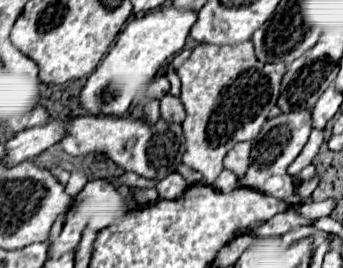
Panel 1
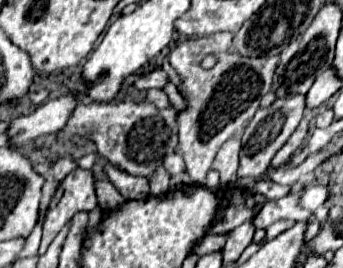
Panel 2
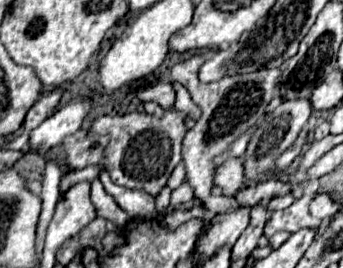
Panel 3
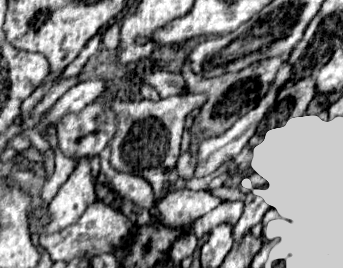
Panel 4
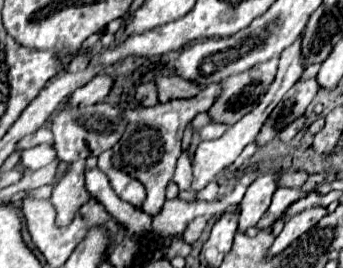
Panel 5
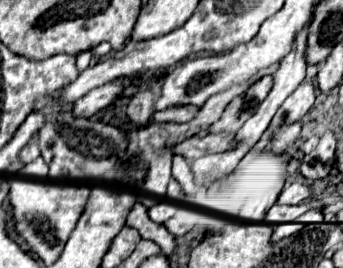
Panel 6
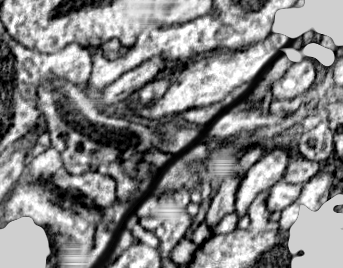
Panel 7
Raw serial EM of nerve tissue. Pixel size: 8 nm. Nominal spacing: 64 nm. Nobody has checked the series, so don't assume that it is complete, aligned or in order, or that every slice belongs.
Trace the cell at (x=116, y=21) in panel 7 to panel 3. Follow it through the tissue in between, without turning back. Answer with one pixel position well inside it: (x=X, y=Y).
(x=54, y=25)

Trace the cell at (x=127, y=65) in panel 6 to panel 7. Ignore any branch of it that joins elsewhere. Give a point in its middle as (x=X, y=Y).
(x=248, y=12)

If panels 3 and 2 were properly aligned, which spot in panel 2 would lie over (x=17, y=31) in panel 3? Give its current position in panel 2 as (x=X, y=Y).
(x=17, y=17)

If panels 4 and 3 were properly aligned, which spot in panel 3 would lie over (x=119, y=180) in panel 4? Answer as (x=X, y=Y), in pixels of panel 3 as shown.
(x=118, y=194)

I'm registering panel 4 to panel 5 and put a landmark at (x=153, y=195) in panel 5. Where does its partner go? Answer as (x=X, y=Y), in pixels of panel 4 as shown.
(x=156, y=193)

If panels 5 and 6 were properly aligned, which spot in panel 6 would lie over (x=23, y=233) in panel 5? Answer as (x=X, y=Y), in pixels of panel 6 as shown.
(x=18, y=221)

